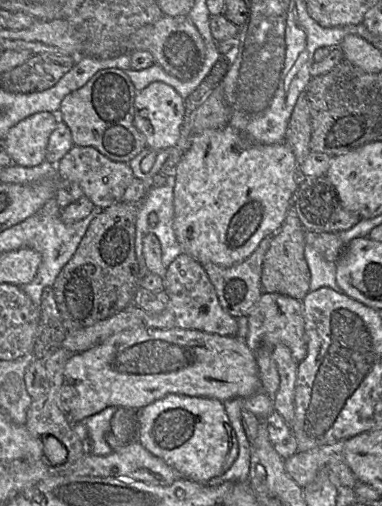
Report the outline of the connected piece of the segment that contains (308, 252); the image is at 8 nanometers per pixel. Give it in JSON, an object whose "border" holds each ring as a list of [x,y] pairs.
{"border":[[[306,244],[304,256],[310,270],[309,292],[327,287],[342,292],[336,282],[336,262],[325,260],[312,246]]]}

